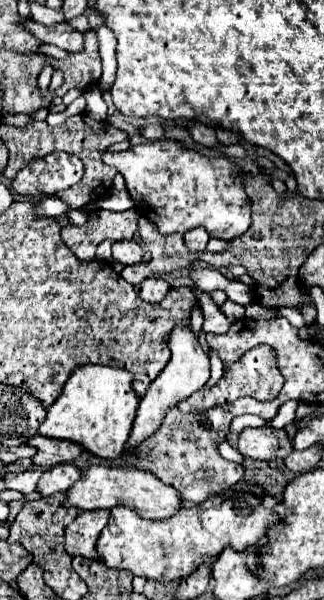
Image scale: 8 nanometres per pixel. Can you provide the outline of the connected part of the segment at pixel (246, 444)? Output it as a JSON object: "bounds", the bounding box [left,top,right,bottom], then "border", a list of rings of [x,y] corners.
{"bounds":[237,428,293,460],"border":[[[243,428],[239,434],[237,450],[245,458],[273,460],[273,458],[285,458],[289,452],[293,452],[293,444],[289,442],[285,430]]]}

